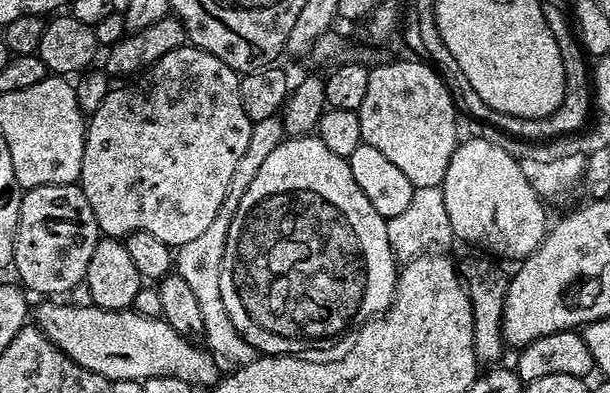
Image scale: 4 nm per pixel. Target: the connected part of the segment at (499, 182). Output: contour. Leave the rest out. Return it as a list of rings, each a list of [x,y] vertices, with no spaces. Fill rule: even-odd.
[[[468,137],[460,141],[450,157],[440,190],[445,199],[445,208],[448,209],[452,235],[458,241],[461,239],[491,248],[490,253],[497,254],[496,257],[505,256],[513,259],[513,262],[523,261],[540,246],[549,228],[549,221],[545,216],[546,205],[532,188],[518,161],[503,148],[490,144],[487,140]]]

